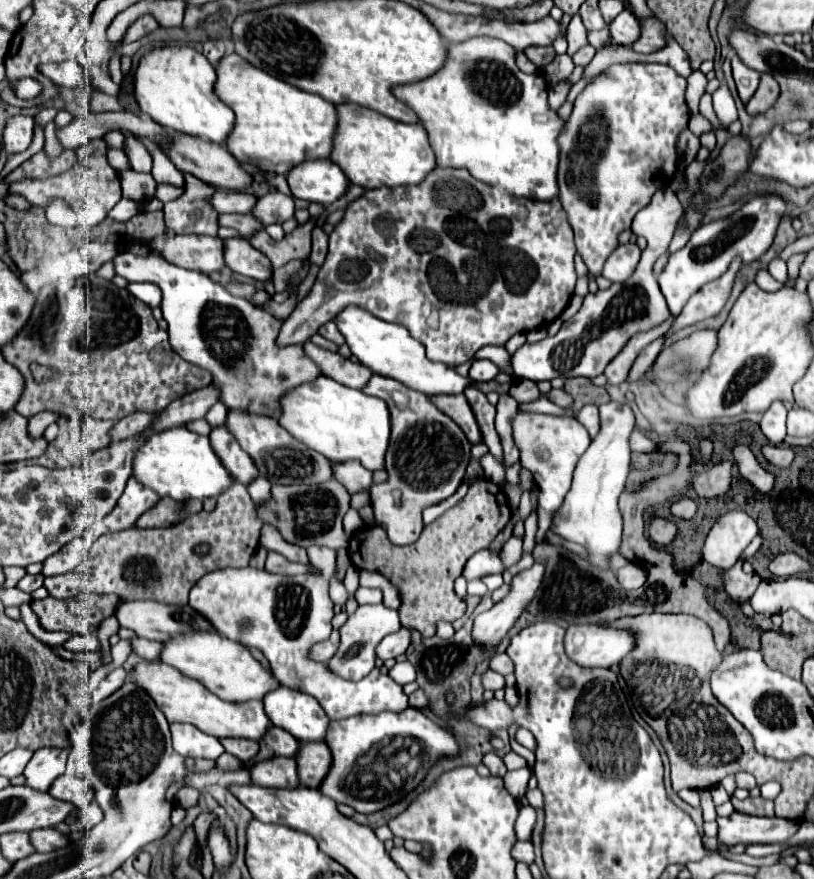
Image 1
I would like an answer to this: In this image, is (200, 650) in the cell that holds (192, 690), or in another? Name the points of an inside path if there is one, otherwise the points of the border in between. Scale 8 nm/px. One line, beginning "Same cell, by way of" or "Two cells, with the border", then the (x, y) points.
Two cells, with the border (161, 662), (175, 667), (184, 675), (188, 675), (188, 677), (201, 681), (214, 695), (224, 699), (224, 701), (241, 704), (253, 700), (263, 701)

